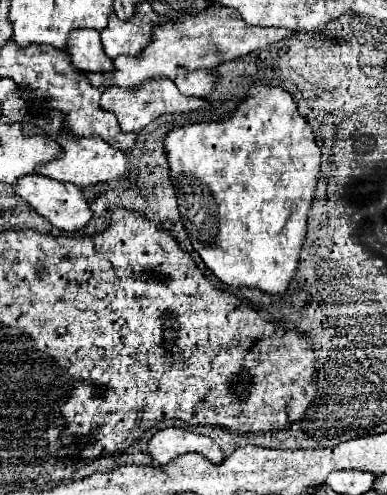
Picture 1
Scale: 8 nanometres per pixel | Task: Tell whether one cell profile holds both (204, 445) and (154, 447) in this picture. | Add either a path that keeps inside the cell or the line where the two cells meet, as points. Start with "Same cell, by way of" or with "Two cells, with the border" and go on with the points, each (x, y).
Same cell, by way of (179, 441)

